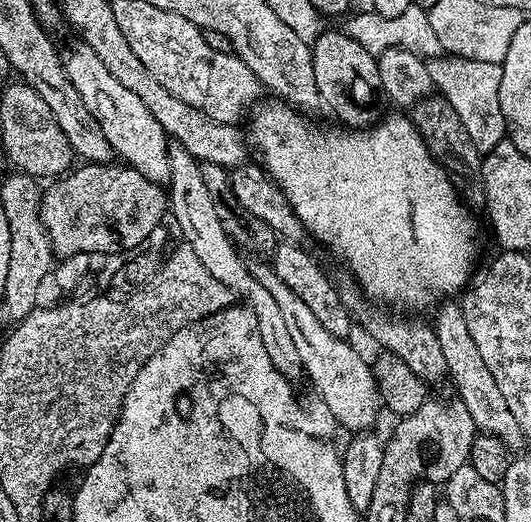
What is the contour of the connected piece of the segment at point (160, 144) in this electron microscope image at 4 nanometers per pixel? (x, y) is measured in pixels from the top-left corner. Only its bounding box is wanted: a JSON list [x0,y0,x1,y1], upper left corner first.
[63,42,171,183]

